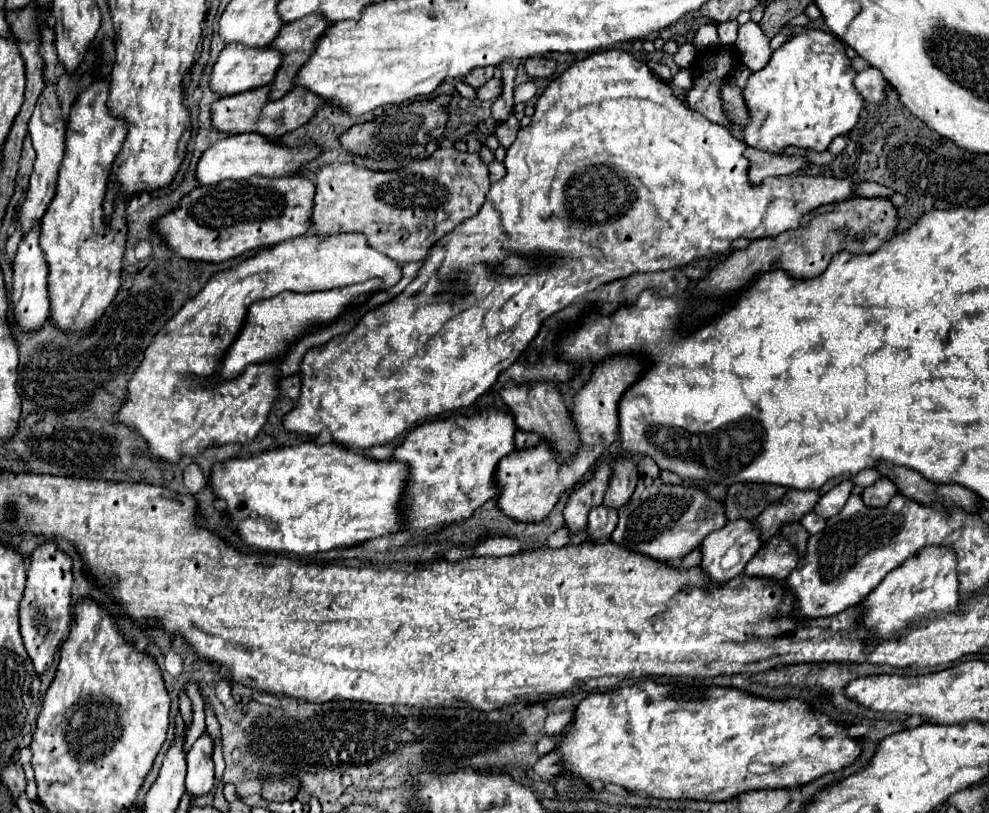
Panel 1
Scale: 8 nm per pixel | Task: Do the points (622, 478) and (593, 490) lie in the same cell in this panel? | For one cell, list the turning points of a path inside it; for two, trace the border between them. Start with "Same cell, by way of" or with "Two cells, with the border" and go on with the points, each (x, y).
Two cells, with the border (603, 505), (604, 497), (607, 493), (607, 488), (609, 487), (611, 478), (613, 477), (613, 467), (611, 463)

